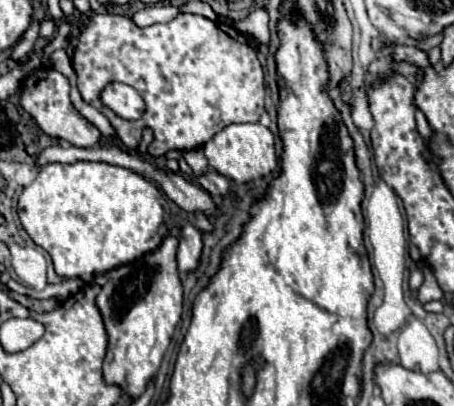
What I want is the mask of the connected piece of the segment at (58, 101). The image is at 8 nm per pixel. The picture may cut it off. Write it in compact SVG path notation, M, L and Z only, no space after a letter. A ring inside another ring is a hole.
M40 67L36 71L32 71L24 83L22 83L22 97L20 97L20 105L36 119L38 127L56 139L64 139L74 147L94 147L100 143L102 133L88 121L84 119L74 105L70 103L70 81L68 77L64 77L62 73L58 73L52 67Z

